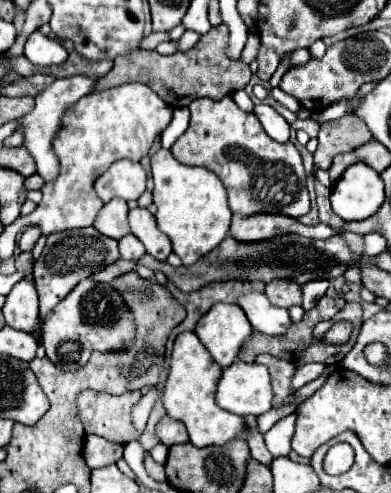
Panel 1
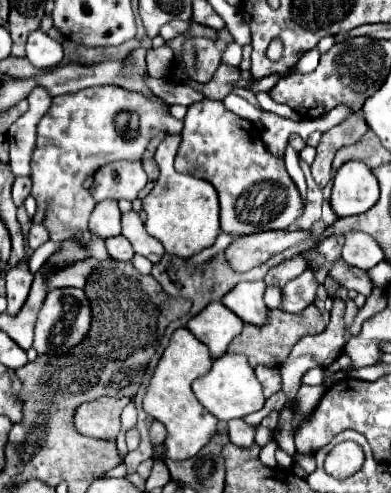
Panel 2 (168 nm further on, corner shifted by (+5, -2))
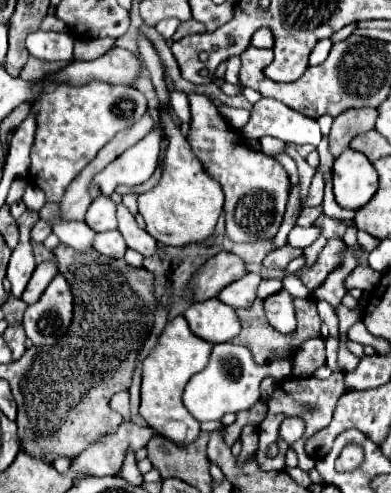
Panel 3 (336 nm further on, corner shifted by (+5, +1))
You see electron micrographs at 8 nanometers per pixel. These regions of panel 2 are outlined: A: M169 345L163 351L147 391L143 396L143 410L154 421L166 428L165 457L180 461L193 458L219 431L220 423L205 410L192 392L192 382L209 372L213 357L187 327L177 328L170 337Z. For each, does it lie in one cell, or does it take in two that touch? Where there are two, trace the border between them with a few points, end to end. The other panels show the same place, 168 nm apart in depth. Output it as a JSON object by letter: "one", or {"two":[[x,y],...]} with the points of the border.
{"A":"one"}

